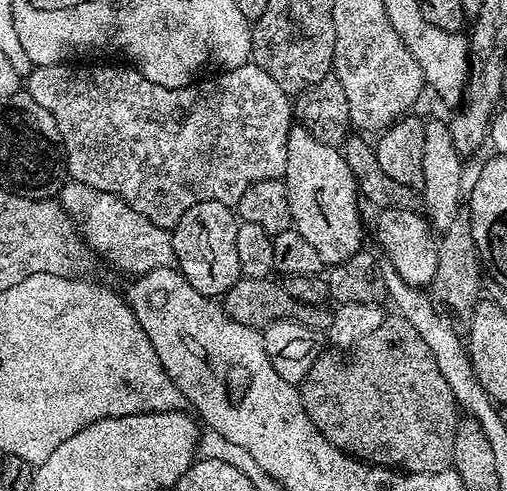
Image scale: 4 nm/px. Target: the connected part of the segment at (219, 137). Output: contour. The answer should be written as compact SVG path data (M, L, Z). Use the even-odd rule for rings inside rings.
M61 64L58 66L38 66L26 78L26 93L33 98L50 116L54 116L54 124L58 124L60 142L64 145L64 156L68 159L68 178L73 183L90 188L98 188L107 194L117 194L123 202L130 204L134 212L146 216L163 230L171 231L178 224L178 220L186 212L186 208L194 208L202 200L218 200L222 204L235 207L242 200L242 192L250 188L258 180L271 178L283 179L286 172L286 140L290 136L294 125L294 102L285 90L278 88L278 84L271 76L262 72L254 64L245 64L217 73L215 76L197 80L190 86L182 88L162 88L162 84L154 84L146 80L128 64L120 66L76 66L80 64Z

